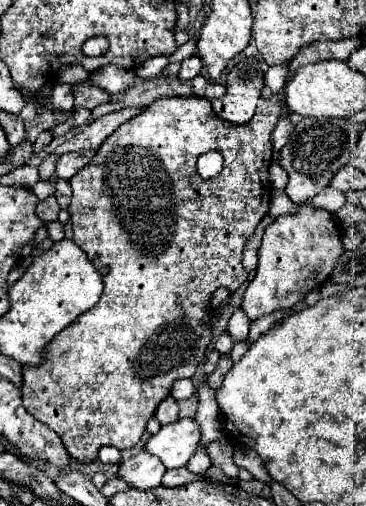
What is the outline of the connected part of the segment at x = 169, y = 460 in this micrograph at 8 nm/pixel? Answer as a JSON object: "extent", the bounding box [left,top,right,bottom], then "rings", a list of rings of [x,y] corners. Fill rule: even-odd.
{"extent":[144,417,200,469],"rings":[[[180,417],[174,423],[162,425],[162,429],[152,435],[144,449],[160,457],[168,469],[186,467],[188,457],[192,457],[200,443],[200,425],[192,417]]]}

